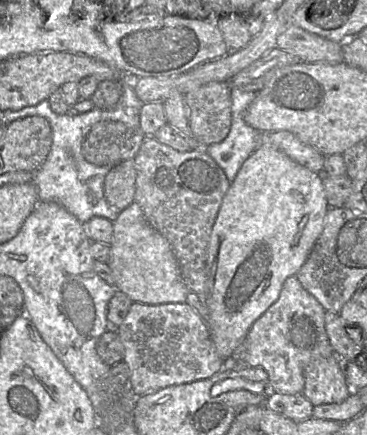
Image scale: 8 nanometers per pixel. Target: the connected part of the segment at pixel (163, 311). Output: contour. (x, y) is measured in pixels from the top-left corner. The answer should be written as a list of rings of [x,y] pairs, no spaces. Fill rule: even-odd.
[[[132,302],[123,323],[116,327],[116,332],[124,346],[123,362],[130,369],[129,388],[136,397],[155,393],[169,386],[208,379],[223,368],[223,360],[211,340],[207,324],[186,302],[164,304]]]

